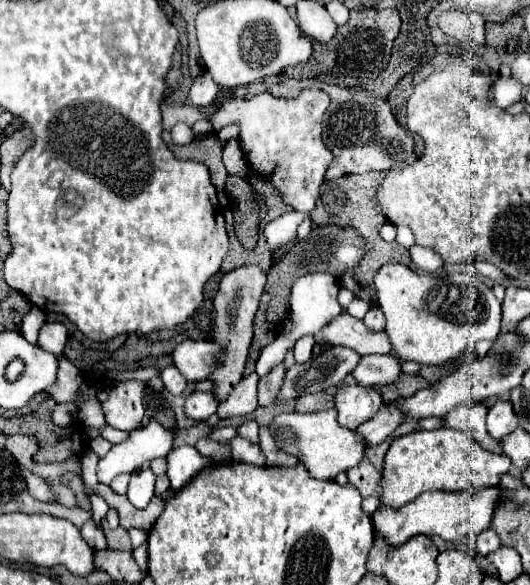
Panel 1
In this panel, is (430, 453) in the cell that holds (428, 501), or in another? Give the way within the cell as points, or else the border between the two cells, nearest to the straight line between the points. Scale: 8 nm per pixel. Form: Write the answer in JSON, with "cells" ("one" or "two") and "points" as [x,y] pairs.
{"cells":"two","points":[[380,505],[401,508],[401,506],[416,500],[426,491],[458,492],[498,487]]}

